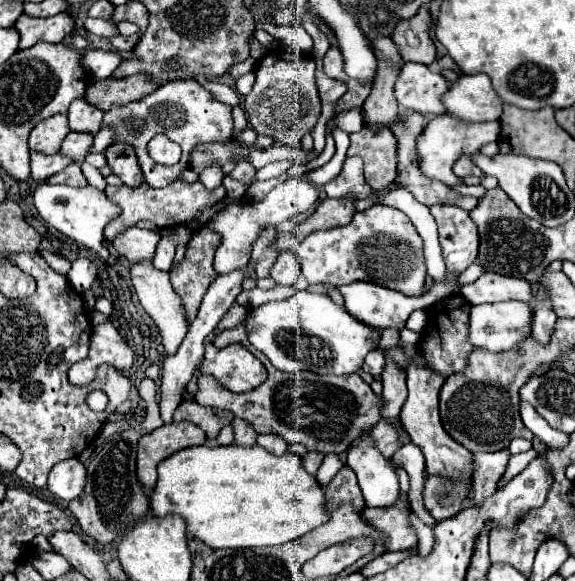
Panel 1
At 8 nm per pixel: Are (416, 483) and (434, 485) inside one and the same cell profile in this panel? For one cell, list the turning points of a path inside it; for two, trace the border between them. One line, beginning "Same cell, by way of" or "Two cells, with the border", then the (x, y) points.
Two cells, with the border (425, 473), (424, 488), (422, 493), (423, 504), (425, 510), (427, 510), (427, 512), (429, 512), (429, 514), (435, 519), (436, 523)

